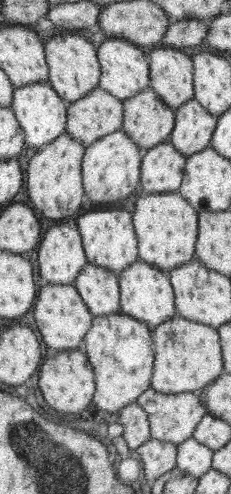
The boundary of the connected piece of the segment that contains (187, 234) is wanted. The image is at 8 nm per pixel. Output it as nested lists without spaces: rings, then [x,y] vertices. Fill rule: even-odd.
[[[177,192],[145,194],[135,203],[133,221],[137,237],[140,238],[140,257],[144,262],[170,272],[187,264],[195,253],[197,237],[197,211],[193,205]]]

